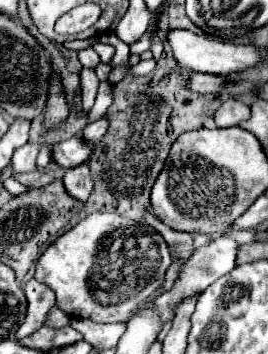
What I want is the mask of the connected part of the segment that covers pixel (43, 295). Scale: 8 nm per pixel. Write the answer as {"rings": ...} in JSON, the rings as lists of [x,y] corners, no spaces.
{"rings":[[[29,280],[25,286],[25,296],[27,296],[27,302],[29,302],[29,308],[27,308],[27,318],[25,322],[19,326],[17,330],[17,338],[25,338],[29,334],[33,334],[35,330],[39,330],[45,322],[45,316],[49,312],[49,308],[55,304],[55,294],[53,290],[49,290],[45,284],[41,282],[35,282],[35,280]]]}

